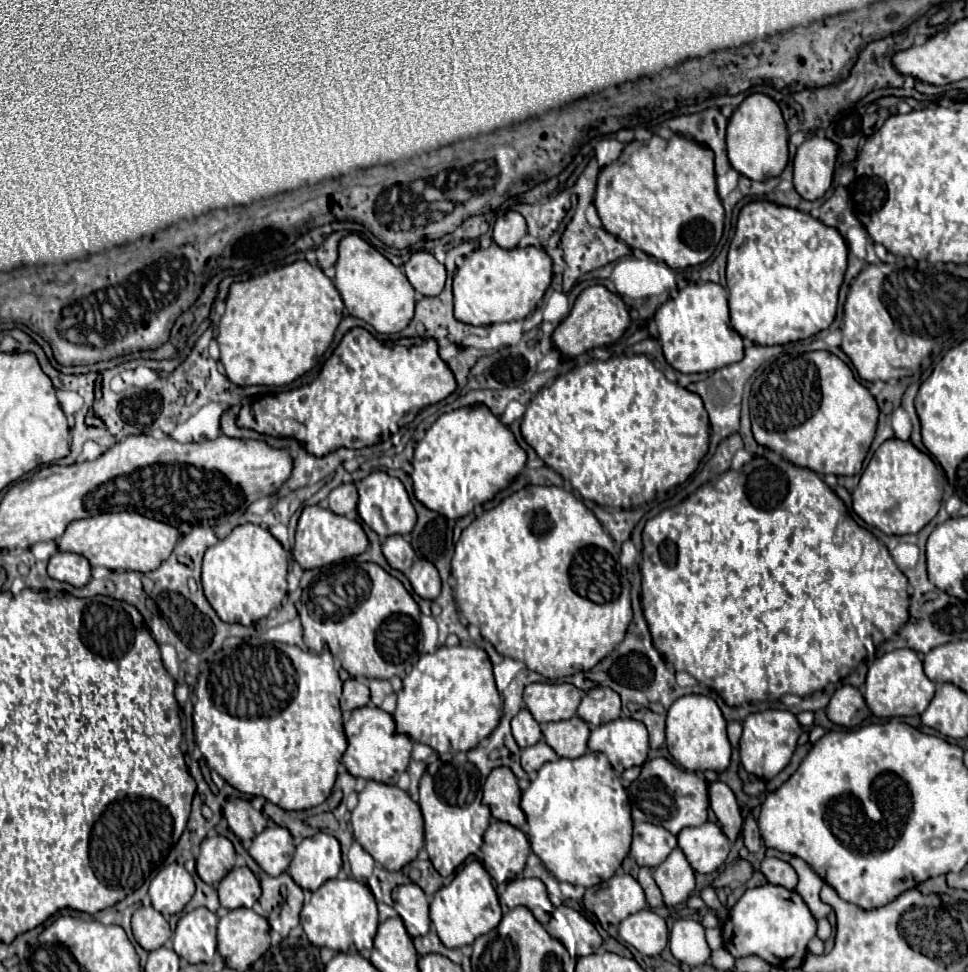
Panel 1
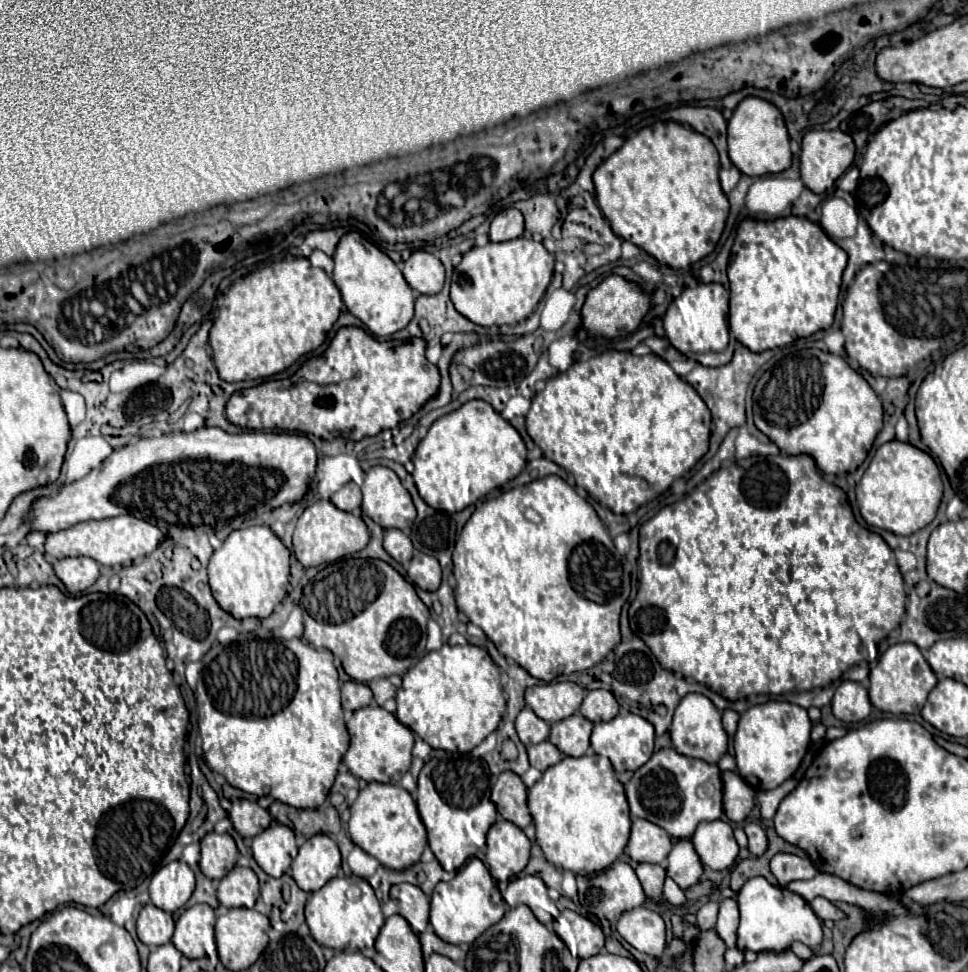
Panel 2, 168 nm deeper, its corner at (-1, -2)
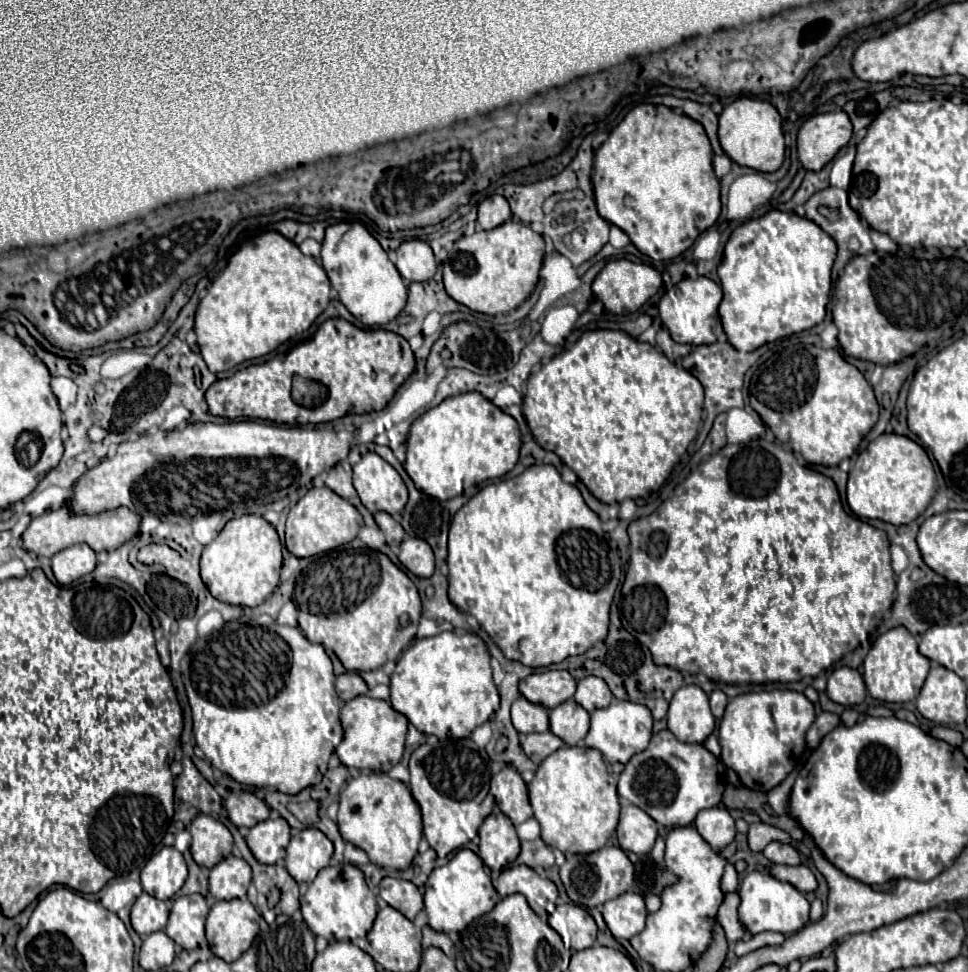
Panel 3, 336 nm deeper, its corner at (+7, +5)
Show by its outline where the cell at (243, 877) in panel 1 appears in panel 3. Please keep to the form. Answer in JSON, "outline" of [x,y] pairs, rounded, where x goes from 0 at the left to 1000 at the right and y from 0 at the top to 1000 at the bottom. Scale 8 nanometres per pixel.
{"outline":[[[235,881],[216,899],[216,918],[224,926],[253,926],[259,909],[259,891],[245,881]]]}

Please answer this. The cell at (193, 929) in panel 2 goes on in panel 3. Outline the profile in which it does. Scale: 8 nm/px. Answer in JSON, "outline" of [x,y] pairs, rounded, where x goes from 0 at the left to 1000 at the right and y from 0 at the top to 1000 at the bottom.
{"outline":[[[208,920],[185,922],[179,928],[173,949],[173,963],[187,975],[206,975],[212,969],[212,944],[216,938],[213,924]]]}

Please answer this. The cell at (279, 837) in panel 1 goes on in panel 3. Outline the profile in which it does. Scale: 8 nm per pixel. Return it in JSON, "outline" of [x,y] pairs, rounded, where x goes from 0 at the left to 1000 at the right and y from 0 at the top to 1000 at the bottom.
{"outline":[[[290,840],[272,844],[257,854],[255,868],[268,887],[284,889],[294,883],[294,872],[299,868],[299,848]]]}

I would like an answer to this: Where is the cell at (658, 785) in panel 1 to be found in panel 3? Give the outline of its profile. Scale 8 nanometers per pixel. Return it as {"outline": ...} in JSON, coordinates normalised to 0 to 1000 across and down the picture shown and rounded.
{"outline":[[[683,751],[675,755],[670,767],[662,776],[656,776],[646,786],[637,813],[642,821],[666,833],[679,848],[697,852],[712,850],[724,833],[743,829],[749,805],[751,790],[745,780],[737,778],[726,765],[708,765],[701,763],[695,753]]]}

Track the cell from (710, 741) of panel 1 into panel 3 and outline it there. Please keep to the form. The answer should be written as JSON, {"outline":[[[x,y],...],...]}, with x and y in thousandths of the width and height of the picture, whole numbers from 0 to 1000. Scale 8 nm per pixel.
{"outline":[[[718,704],[704,706],[691,724],[689,747],[704,763],[728,763],[739,749],[731,715]]]}

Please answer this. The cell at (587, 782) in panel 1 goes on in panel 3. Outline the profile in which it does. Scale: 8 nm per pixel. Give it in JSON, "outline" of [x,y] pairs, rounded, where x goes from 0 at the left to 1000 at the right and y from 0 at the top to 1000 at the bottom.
{"outline":[[[582,767],[565,778],[546,805],[546,823],[559,848],[559,862],[582,879],[608,879],[623,872],[639,846],[637,802],[627,794],[619,772]]]}

